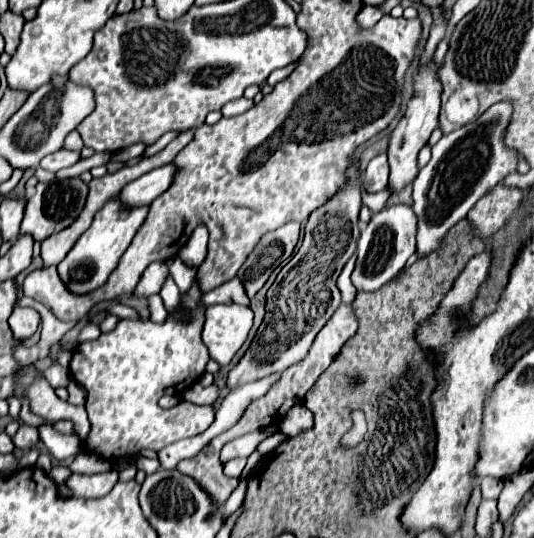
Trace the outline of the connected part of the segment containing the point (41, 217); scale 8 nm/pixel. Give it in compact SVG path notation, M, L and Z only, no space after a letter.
M53 179L49 183L37 183L35 195L27 199L25 217L21 223L21 233L31 233L35 241L43 241L45 237L59 233L61 229L69 227L75 217L81 213L87 197L87 185L79 179Z

